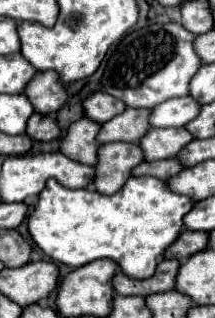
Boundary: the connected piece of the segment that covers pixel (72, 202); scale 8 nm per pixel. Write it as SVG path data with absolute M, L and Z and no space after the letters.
M153 176L129 178L127 184L111 196L99 194L93 188L67 188L53 178L47 182L45 190L39 194L39 202L29 216L29 232L35 244L53 260L67 264L71 268L85 266L99 258L115 260L121 270L137 280L151 278L155 274L167 246L171 246L183 232L183 216L193 208L193 200L185 194L177 194L169 188L167 182Z

